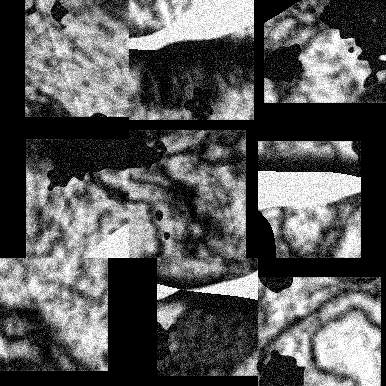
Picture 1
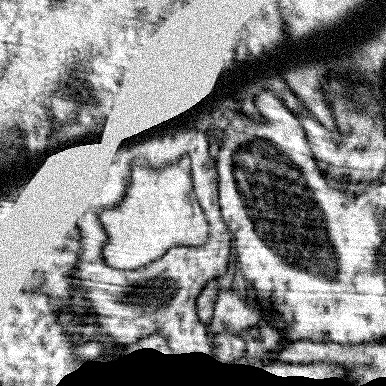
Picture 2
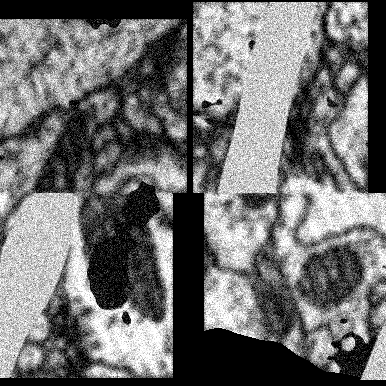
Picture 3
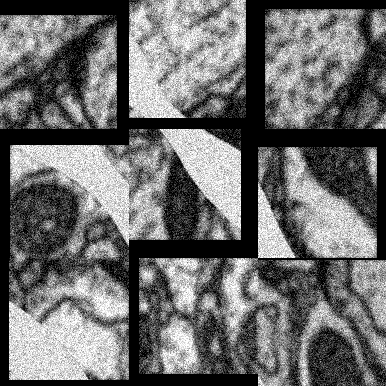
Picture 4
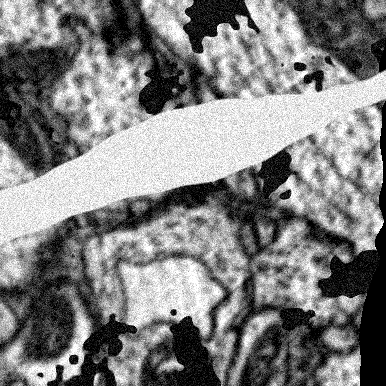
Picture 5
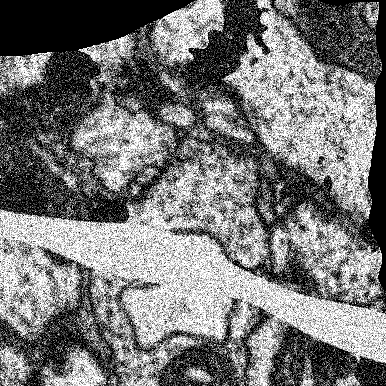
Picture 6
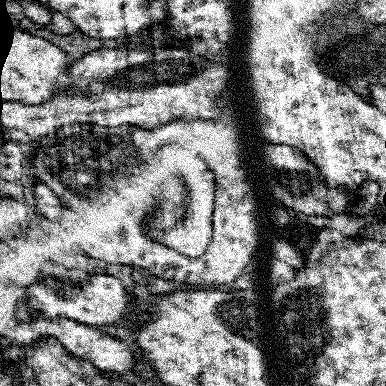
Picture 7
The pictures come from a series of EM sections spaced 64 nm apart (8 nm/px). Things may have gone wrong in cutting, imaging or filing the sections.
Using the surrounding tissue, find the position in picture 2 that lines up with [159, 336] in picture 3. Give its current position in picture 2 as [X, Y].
[353, 302]

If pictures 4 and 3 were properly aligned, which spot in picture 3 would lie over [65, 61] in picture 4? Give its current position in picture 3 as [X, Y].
[156, 55]

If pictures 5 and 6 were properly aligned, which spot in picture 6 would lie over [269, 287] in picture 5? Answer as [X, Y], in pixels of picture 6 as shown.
[286, 269]

